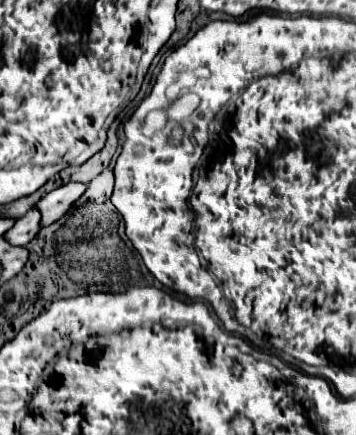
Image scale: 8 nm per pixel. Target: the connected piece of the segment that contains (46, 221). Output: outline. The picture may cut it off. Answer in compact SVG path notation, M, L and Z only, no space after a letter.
M69 182L69 184L63 184L59 188L55 188L53 192L45 194L37 204L35 208L41 212L41 226L49 226L53 222L57 222L71 206L77 198L81 198L81 194L85 192L85 184L79 184L79 182Z

